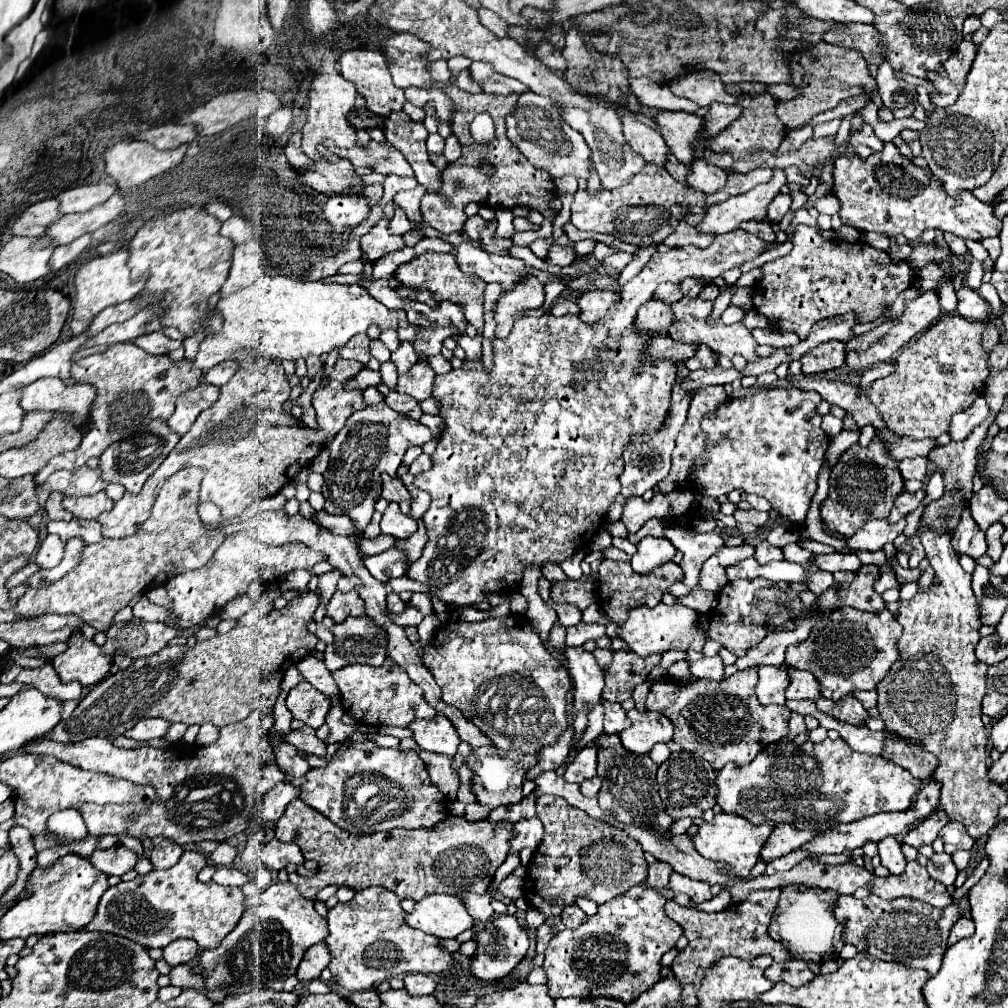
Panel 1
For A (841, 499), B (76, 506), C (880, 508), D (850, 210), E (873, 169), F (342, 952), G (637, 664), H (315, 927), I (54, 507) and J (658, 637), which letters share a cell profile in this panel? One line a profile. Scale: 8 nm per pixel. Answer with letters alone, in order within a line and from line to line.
A C
B
D E
F
G
H
I
J

